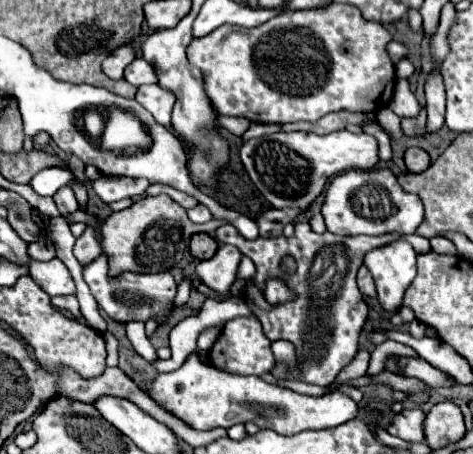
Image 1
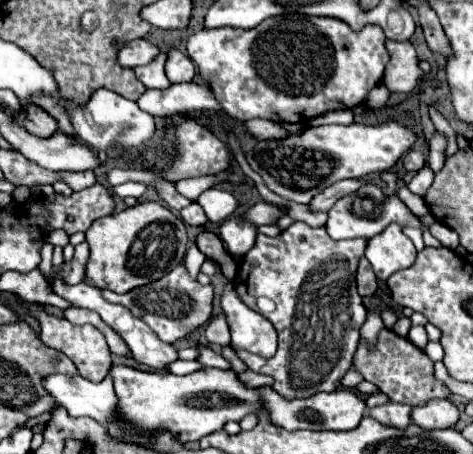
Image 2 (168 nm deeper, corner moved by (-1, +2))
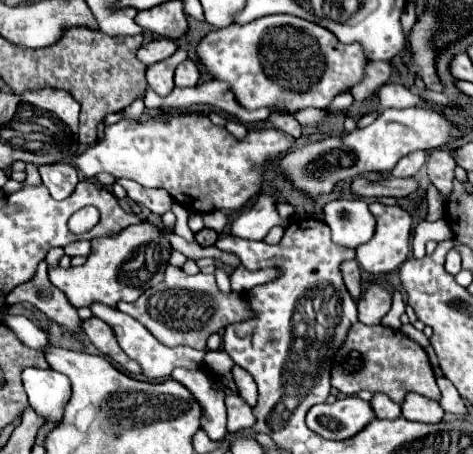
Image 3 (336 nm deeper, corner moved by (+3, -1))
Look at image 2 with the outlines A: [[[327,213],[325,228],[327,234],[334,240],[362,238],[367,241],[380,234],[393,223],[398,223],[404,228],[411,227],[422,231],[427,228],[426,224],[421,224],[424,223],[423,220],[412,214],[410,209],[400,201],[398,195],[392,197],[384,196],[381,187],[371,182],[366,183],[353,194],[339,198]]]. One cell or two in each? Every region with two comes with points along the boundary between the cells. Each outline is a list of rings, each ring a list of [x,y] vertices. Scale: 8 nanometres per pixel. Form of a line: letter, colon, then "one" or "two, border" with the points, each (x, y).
A: one

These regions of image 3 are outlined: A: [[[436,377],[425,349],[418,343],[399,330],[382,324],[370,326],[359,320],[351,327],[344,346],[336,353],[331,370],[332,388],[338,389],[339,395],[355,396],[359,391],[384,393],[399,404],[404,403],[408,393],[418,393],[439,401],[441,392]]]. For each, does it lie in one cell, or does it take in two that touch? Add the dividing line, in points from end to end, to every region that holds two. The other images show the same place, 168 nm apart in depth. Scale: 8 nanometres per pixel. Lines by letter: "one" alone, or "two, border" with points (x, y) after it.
A: one

